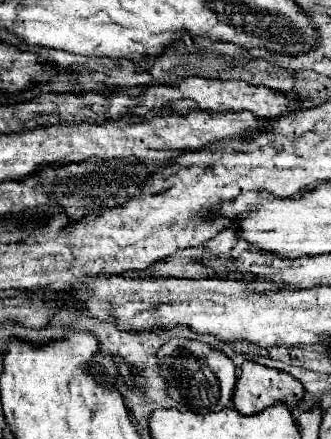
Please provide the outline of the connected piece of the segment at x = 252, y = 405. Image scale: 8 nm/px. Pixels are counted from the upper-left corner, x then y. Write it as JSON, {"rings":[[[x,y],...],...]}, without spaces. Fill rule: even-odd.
{"rings":[[[245,361],[241,367],[241,375],[237,379],[237,385],[235,385],[233,405],[241,415],[257,415],[265,407],[271,407],[273,403],[285,403],[289,407],[297,407],[303,399],[305,399],[305,389],[293,375],[263,367],[253,361]]]}

